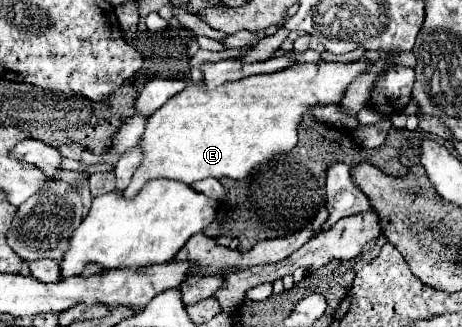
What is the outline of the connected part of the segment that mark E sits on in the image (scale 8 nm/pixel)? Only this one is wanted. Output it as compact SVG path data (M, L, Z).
M349 61L349 63L295 63L287 69L267 73L267 75L251 75L241 81L229 81L221 87L207 89L203 81L203 73L191 69L191 83L177 95L173 95L163 107L159 107L145 127L145 133L139 141L143 151L141 165L131 177L129 187L125 189L125 197L131 199L139 189L151 179L177 179L183 183L195 183L205 177L231 177L245 179L253 169L267 163L277 155L289 153L297 145L297 131L303 121L303 115L309 113L315 105L335 105L341 103L347 87L363 73L371 69L371 61Z

